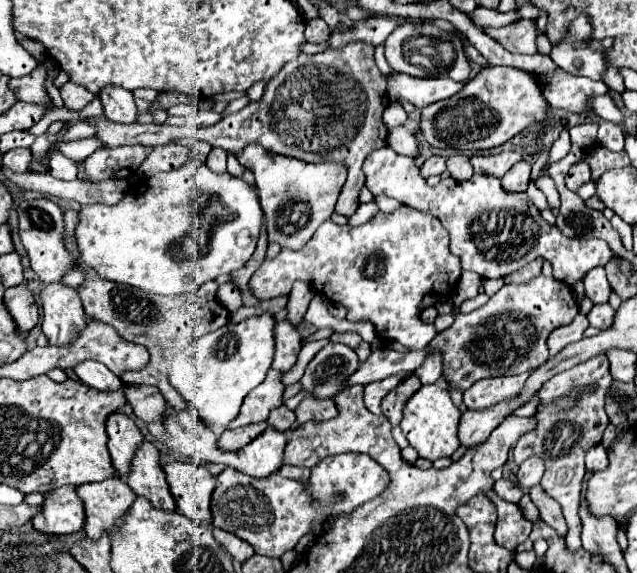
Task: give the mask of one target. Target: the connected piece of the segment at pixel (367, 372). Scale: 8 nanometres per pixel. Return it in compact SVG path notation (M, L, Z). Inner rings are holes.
M383 347L379 351L373 351L365 363L359 363L357 371L347 379L345 387L369 385L373 381L389 377L391 373L413 372L420 363L425 361L425 355L427 355L427 349L423 353L419 353L419 351L399 353L395 349Z

